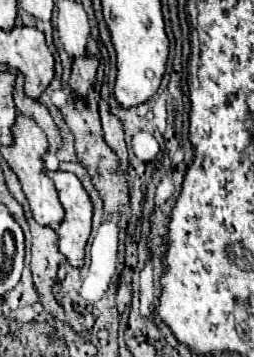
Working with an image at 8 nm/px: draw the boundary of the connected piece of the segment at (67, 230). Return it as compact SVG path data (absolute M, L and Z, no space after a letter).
M48 171L48 177L54 179L60 203L64 205L66 217L58 227L60 251L68 257L70 265L84 265L84 247L90 237L92 225L92 201L86 193L82 181L74 173L66 171Z

